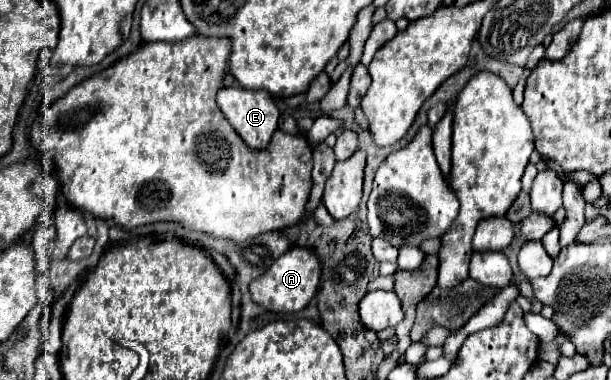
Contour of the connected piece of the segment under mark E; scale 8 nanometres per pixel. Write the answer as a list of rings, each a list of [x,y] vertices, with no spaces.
[[[228,86],[218,92],[216,102],[218,102],[222,114],[226,116],[226,120],[238,132],[238,136],[248,144],[248,148],[262,150],[270,144],[274,130],[278,128],[280,112],[266,90],[246,90],[246,88],[238,88],[238,86]]]

